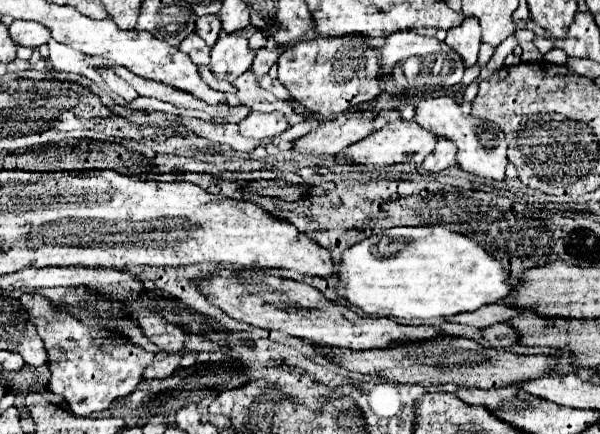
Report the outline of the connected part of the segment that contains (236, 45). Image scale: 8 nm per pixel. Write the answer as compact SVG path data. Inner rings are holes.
M222 31L220 39L216 41L216 45L210 51L208 67L214 73L214 77L226 79L232 83L236 77L250 71L252 61L254 61L254 53L248 47L248 39L242 37L240 33L226 35Z

